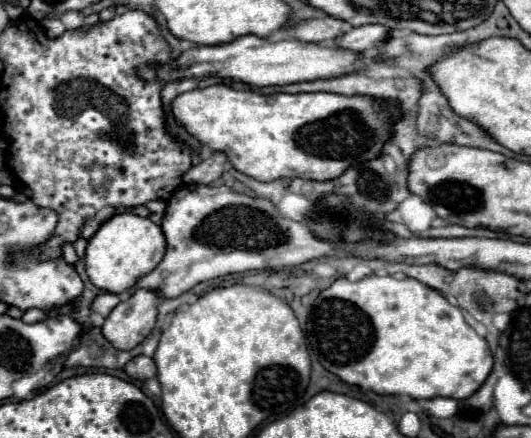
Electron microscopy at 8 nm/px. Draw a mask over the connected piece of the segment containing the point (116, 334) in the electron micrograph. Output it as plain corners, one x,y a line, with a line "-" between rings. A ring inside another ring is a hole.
137,289
129,299
123,299
113,311
111,315
105,319
103,323
103,335
109,343
113,343
113,347
117,349
133,349
137,347
155,327
157,321
157,307
159,307
159,295
153,289

